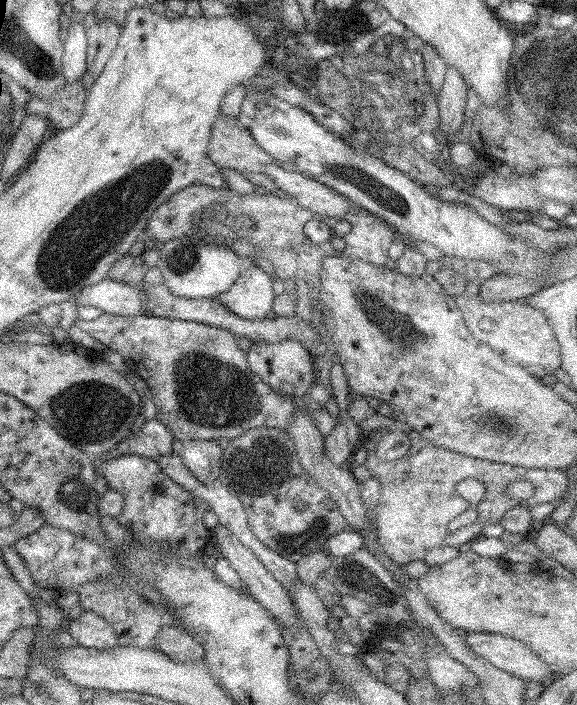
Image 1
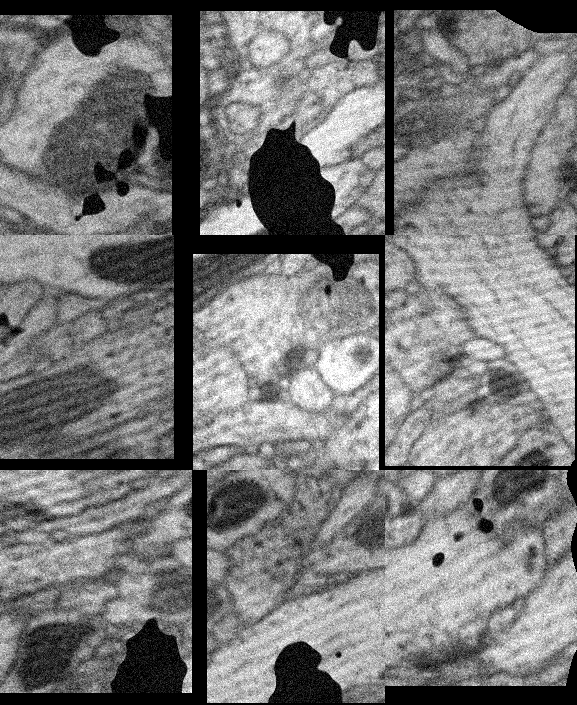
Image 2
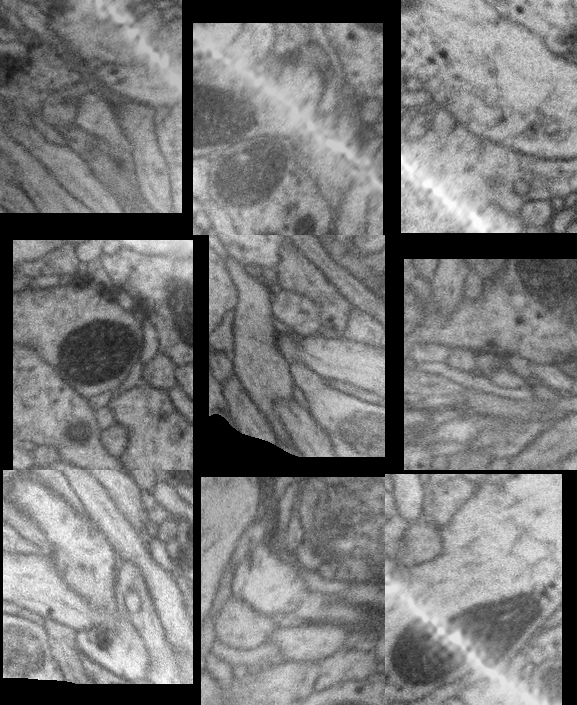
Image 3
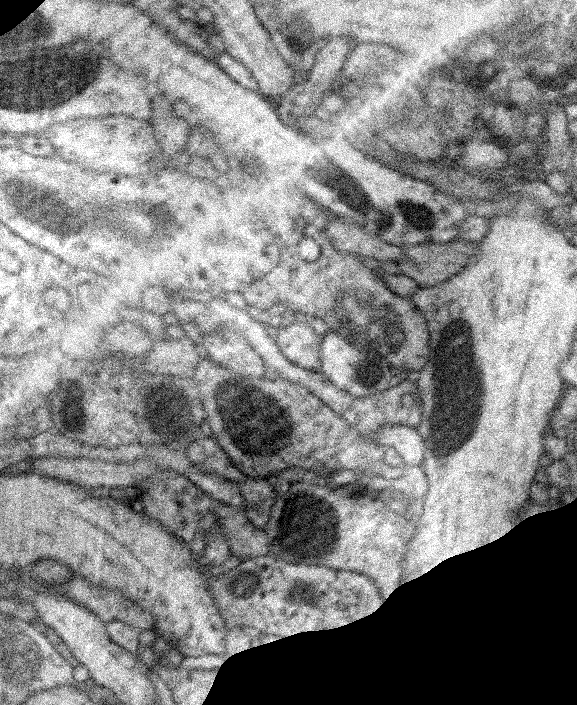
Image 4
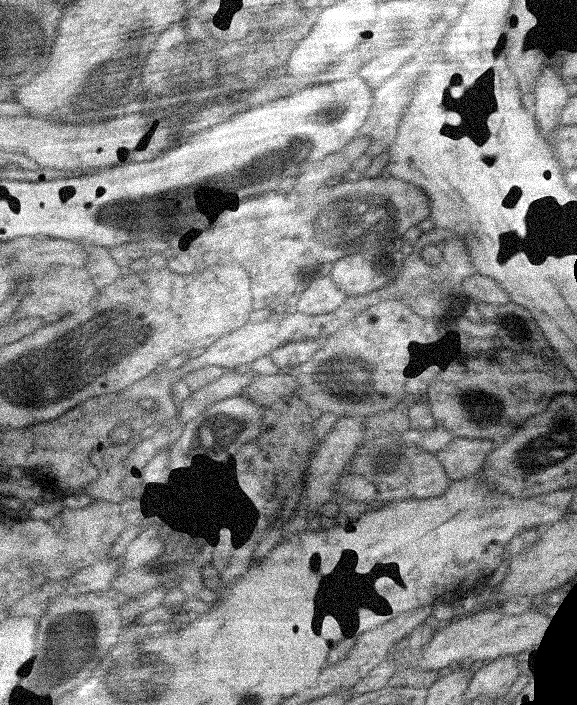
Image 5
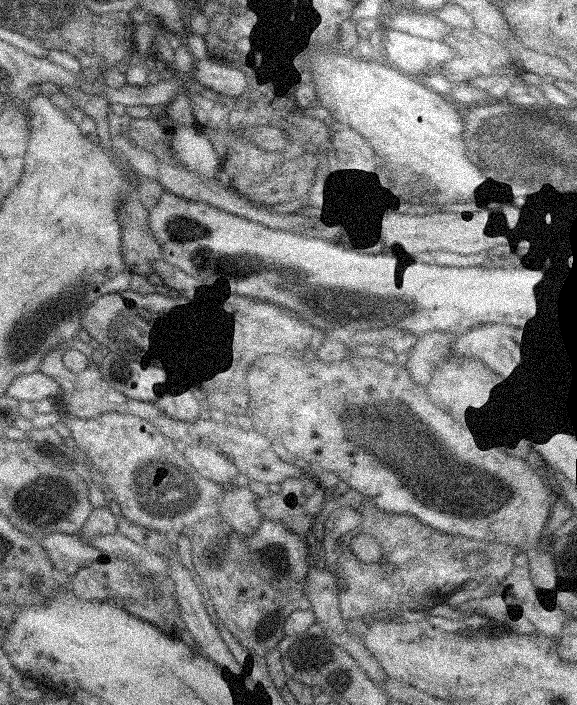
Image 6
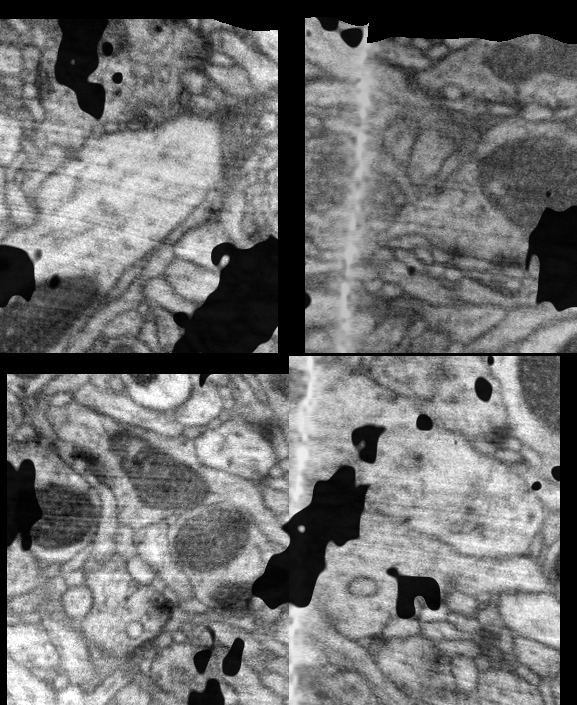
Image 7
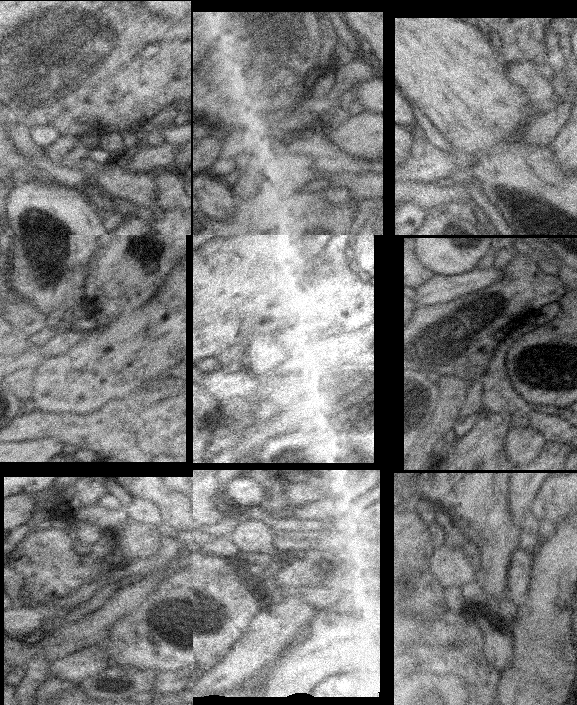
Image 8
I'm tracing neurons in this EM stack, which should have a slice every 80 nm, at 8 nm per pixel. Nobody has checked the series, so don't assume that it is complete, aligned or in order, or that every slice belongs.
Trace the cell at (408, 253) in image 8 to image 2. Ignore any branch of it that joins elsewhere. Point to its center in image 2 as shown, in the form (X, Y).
(308, 389)

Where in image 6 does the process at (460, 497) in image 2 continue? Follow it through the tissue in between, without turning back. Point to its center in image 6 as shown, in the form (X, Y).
(67, 553)

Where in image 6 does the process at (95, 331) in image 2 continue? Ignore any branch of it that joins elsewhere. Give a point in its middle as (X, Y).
(428, 350)

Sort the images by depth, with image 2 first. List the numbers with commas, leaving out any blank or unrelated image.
2, 5, 6, 4, 1, 3, 7, 8

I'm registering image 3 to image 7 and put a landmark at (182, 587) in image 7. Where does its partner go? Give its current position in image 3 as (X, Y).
(218, 223)

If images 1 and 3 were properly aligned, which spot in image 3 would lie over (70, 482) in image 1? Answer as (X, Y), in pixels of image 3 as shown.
(74, 421)

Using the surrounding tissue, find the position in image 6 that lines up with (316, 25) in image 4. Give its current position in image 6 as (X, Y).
(420, 170)

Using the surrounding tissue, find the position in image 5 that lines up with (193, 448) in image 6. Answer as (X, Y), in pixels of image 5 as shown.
(310, 336)

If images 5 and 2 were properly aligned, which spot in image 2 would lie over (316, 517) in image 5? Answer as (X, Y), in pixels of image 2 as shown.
(312, 586)

